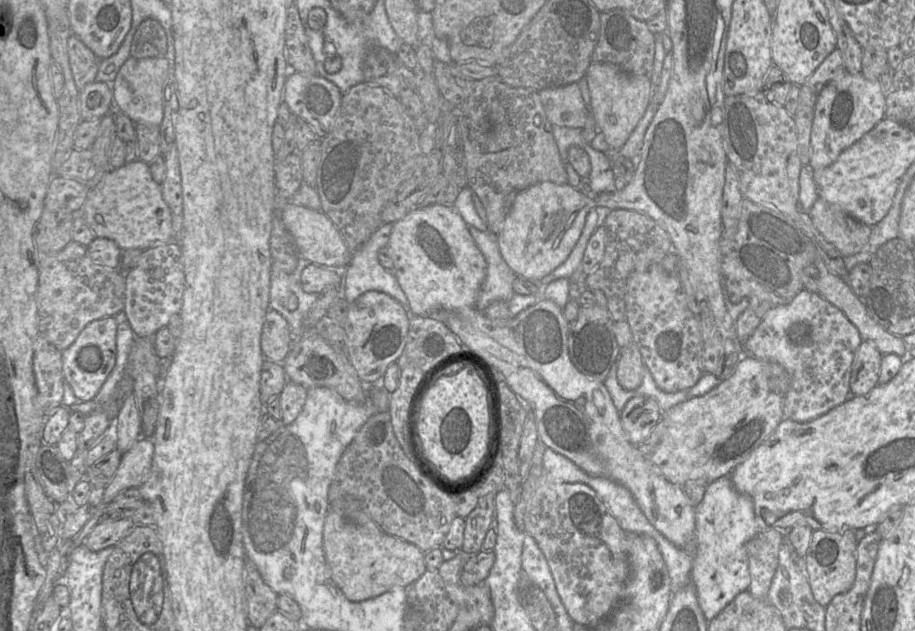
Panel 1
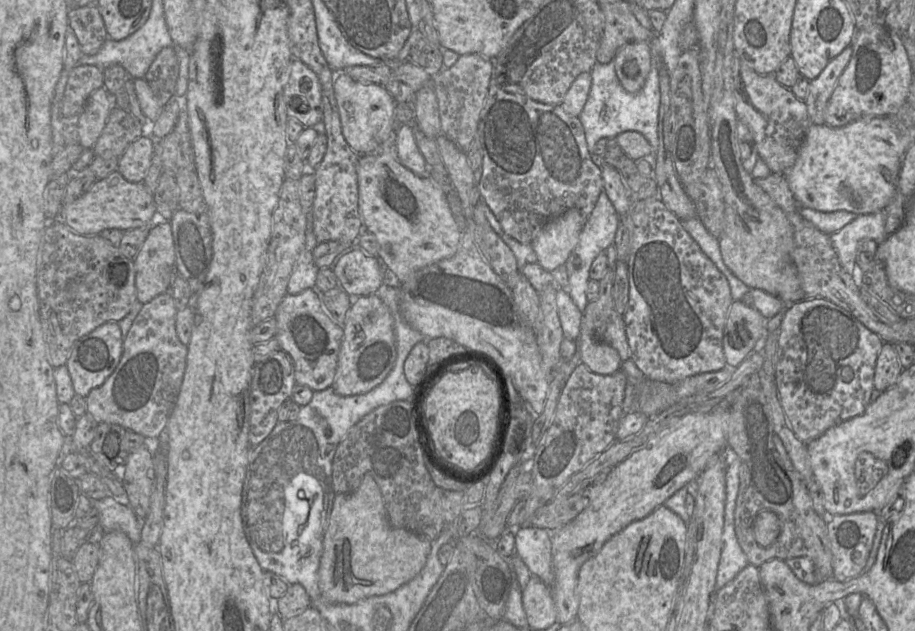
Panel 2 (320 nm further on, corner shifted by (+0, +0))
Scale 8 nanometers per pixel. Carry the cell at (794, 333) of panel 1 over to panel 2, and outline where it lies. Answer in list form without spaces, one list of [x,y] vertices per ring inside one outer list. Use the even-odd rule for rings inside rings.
[[[805,298],[786,305],[777,340],[775,383],[788,423],[800,441],[809,443],[829,428],[864,413],[872,402],[876,361],[883,343],[878,334],[829,300]]]

